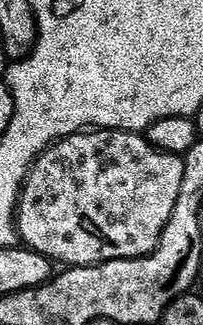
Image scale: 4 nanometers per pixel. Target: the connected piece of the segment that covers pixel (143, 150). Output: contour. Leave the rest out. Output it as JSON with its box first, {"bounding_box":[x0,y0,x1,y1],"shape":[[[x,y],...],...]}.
{"bounding_box":[16,129,185,267],"shape":[[[91,129],[89,132],[73,134],[67,138],[61,138],[54,145],[49,146],[44,153],[34,159],[34,167],[26,178],[26,184],[22,187],[22,194],[18,198],[18,209],[16,211],[16,234],[19,239],[23,238],[25,245],[33,250],[35,254],[43,254],[44,257],[55,263],[64,263],[67,267],[95,266],[101,262],[112,260],[124,260],[125,258],[144,258],[158,246],[160,236],[176,208],[176,200],[180,196],[180,184],[184,184],[185,157],[181,154],[165,154],[162,150],[148,141],[145,136],[138,132],[128,130],[100,130]]]}

